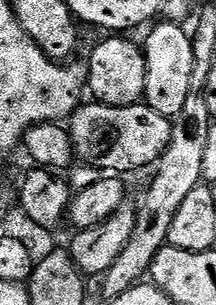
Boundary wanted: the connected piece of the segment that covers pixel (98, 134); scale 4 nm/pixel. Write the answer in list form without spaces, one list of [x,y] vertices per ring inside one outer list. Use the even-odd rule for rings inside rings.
[[[88,102],[70,117],[72,150],[79,159],[81,156],[86,163],[97,164],[108,174],[151,169],[170,146],[172,123],[169,117],[158,114],[143,102],[121,108]]]

